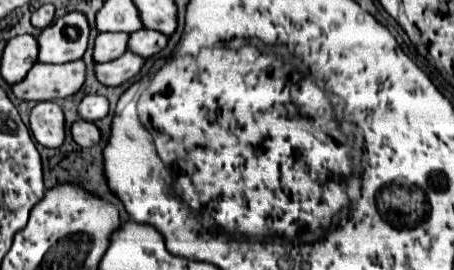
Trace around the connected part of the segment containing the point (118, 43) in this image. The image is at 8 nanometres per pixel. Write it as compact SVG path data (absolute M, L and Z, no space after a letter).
M104 32L98 34L94 42L94 60L110 62L120 58L128 50L128 34L126 32Z

